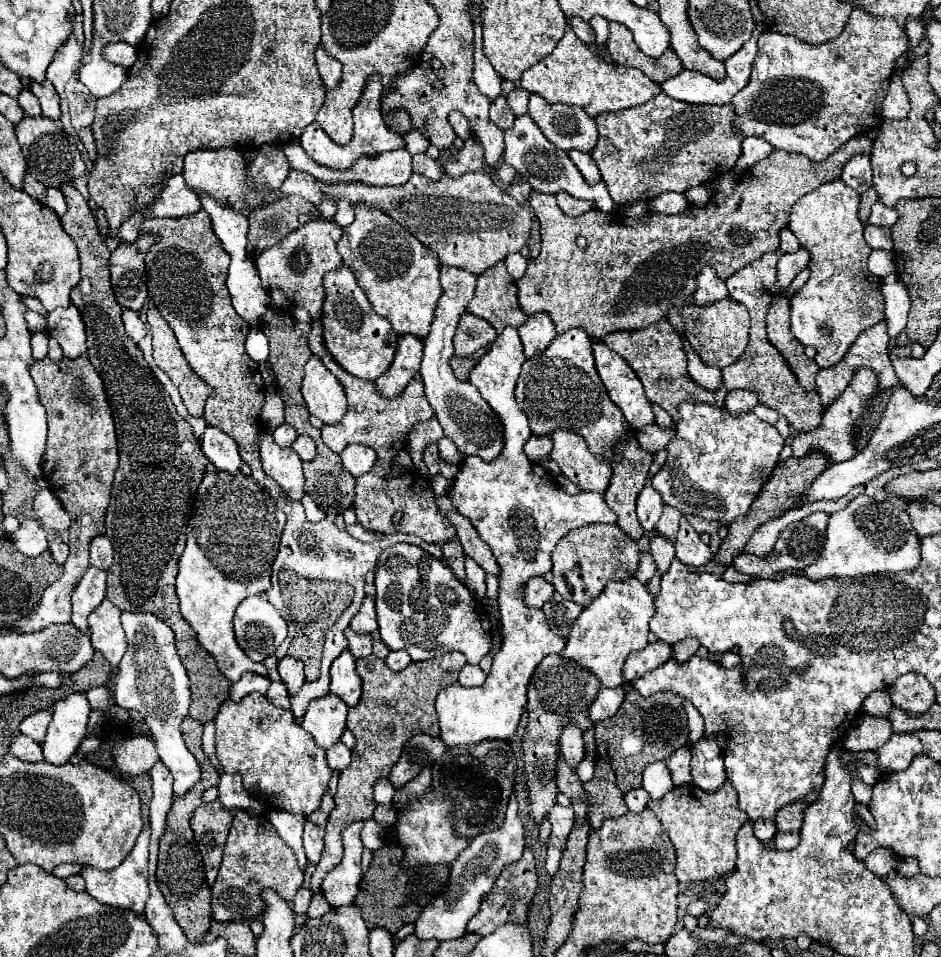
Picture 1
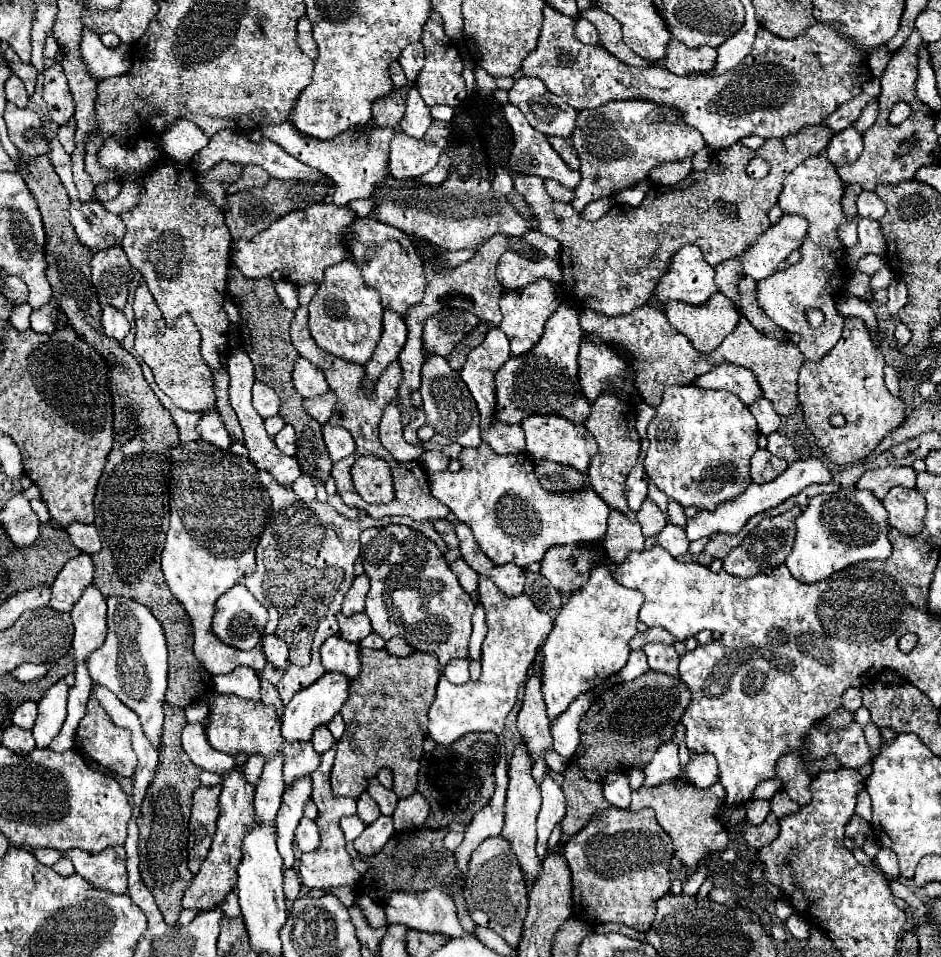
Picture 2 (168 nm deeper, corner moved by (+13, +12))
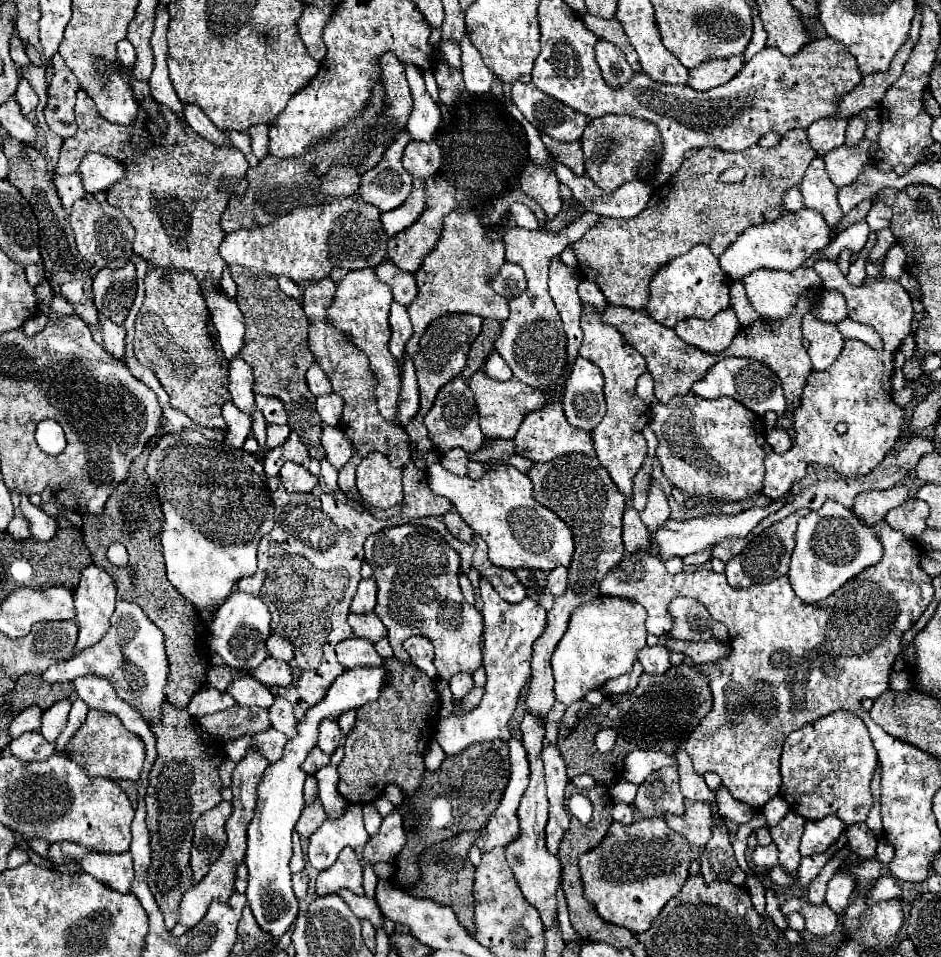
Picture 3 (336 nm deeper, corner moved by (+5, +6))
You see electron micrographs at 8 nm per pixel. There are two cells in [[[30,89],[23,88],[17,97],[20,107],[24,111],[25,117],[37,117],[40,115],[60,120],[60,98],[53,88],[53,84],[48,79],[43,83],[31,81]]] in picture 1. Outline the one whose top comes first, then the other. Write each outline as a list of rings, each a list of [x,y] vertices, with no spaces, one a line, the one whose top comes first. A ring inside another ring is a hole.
[[[45,79],[43,83],[36,83],[31,81],[30,89],[33,92],[36,99],[38,99],[41,107],[41,115],[51,120],[60,120],[61,109],[60,109],[60,98],[53,88],[53,84],[48,79]]]
[[[23,88],[20,95],[17,97],[20,107],[24,111],[25,117],[37,117],[41,115],[41,107],[38,99],[34,96],[31,90]]]

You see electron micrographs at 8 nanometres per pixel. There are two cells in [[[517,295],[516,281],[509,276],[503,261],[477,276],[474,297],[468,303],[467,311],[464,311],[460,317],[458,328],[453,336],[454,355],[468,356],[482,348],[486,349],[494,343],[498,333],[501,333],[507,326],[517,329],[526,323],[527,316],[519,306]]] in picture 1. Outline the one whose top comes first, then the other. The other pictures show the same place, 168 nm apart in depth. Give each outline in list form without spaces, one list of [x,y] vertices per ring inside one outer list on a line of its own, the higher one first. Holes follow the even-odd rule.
[[[503,261],[477,276],[476,290],[467,312],[490,322],[498,333],[507,326],[516,329],[526,323],[517,299],[516,281],[509,276]]]
[[[464,311],[453,336],[454,355],[468,356],[490,347],[498,337],[494,326],[471,312]]]

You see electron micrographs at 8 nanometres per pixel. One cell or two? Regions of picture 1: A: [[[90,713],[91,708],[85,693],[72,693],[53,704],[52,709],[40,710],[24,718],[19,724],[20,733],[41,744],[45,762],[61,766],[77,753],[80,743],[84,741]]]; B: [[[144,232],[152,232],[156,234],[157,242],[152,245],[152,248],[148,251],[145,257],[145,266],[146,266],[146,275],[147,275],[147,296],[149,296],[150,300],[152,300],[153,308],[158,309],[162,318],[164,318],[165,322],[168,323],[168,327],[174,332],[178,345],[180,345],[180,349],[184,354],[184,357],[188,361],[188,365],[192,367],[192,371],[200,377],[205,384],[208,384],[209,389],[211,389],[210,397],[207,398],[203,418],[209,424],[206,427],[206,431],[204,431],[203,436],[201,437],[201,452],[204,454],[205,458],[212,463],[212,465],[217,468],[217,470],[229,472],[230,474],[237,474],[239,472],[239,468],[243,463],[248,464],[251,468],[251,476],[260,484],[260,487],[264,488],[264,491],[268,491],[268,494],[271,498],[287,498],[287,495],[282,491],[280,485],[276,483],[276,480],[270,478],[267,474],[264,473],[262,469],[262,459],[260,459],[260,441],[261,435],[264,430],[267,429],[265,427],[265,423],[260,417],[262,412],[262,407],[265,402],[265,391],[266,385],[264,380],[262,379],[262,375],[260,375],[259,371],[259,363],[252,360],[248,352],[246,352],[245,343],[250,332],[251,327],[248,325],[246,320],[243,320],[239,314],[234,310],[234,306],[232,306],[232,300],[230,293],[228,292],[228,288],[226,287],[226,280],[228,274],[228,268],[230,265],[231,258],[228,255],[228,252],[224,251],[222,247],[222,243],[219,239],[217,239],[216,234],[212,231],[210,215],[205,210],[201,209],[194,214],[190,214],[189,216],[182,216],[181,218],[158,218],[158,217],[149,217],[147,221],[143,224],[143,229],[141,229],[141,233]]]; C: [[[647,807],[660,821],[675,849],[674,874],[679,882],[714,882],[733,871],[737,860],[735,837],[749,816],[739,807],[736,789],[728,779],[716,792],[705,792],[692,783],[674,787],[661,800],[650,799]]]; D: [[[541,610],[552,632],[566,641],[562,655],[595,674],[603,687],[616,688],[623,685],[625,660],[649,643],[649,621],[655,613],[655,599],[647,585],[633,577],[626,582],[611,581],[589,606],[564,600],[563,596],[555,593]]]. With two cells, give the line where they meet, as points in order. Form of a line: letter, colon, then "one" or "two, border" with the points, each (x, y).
A: two, border (50, 710), (51, 717), (42, 744)
B: two, border (209, 425), (214, 425), (221, 429), (236, 444), (239, 457), (243, 462)
C: one
D: two, border (583, 607), (575, 618), (567, 634), (566, 641)

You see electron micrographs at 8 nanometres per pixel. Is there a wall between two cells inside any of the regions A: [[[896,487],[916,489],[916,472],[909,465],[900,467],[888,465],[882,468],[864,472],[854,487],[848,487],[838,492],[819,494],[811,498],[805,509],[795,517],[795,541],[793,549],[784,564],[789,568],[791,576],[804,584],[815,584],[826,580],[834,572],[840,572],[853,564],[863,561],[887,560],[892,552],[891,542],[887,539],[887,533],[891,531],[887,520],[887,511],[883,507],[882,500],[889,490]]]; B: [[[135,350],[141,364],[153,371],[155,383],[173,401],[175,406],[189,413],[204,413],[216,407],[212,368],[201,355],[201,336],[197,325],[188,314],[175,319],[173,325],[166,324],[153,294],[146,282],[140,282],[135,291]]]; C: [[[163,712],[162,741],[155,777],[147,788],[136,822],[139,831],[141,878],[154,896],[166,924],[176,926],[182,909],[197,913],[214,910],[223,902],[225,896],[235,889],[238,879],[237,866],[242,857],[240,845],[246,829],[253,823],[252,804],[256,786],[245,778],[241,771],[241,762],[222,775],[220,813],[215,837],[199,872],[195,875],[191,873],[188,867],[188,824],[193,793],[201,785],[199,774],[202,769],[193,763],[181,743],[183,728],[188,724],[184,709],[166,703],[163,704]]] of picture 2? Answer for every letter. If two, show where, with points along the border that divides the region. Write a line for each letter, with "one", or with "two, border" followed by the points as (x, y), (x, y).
A: two, border (853, 487), (860, 490), (868, 490), (881, 501)
B: one
C: two, border (194, 875), (184, 889), (180, 899), (182, 908)

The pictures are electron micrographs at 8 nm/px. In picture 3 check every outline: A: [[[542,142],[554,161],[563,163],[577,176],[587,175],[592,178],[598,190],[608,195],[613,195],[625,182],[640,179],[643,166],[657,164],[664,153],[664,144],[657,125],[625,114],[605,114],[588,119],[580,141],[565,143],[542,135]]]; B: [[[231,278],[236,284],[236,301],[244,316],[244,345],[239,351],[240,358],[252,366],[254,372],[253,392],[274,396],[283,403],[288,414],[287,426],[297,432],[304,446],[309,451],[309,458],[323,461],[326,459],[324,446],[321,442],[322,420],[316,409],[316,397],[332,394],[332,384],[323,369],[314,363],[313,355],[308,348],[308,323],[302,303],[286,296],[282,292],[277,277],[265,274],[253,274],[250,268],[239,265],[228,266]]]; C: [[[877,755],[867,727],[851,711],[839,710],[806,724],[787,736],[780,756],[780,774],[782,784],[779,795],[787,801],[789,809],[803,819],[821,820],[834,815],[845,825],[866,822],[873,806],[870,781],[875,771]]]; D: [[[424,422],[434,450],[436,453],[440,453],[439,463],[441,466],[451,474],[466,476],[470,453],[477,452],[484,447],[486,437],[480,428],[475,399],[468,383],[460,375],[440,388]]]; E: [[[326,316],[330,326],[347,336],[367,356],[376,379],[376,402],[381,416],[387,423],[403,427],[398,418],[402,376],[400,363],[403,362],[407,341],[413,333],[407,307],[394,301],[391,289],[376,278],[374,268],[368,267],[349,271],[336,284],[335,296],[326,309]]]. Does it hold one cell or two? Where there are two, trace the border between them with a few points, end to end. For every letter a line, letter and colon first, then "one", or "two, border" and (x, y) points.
A: two, border (580, 141), (583, 158), (584, 174)
B: two, border (313, 362), (305, 372), (305, 382), (314, 398)
C: one
D: two, border (470, 452), (462, 447), (452, 447), (440, 453)
E: two, border (393, 300), (390, 303), (388, 313), (390, 335), (387, 347), (390, 354), (399, 363)

